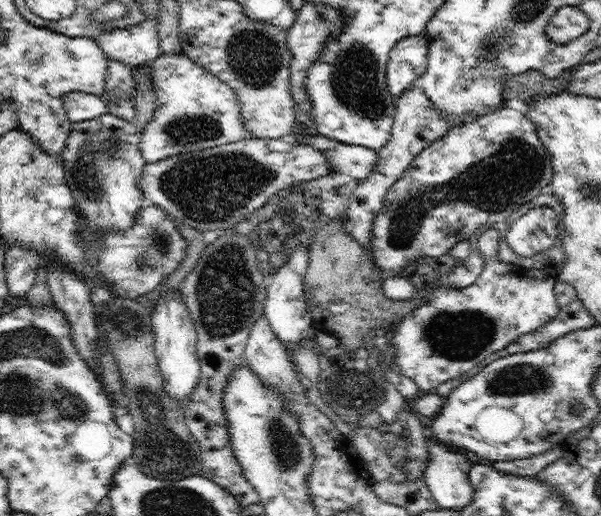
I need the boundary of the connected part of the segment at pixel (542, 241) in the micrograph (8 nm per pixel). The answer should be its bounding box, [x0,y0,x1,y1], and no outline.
[506,207,558,259]

